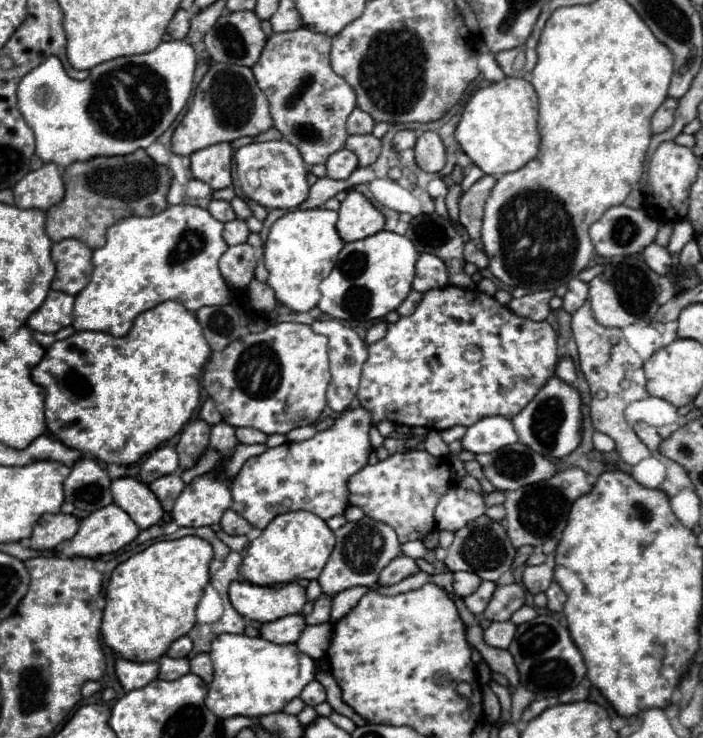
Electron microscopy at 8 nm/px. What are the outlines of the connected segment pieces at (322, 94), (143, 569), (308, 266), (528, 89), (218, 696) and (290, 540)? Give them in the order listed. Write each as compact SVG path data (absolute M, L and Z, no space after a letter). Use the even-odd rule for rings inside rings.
M306 27L274 33L252 67L256 83L270 103L274 127L300 151L306 165L326 163L332 153L344 147L346 119L356 107L354 89L330 67L330 43L328 35Z
M182 537L174 541L156 541L148 549L132 555L120 563L108 581L106 587L106 607L102 617L102 639L104 643L120 653L128 661L146 663L160 659L172 641L184 637L196 625L196 607L204 593L204 587L210 581L208 565L212 561L212 547L200 537Z
M324 207L318 209L296 209L280 217L268 233L264 243L264 263L270 273L268 285L274 289L276 299L296 313L310 311L320 301L318 285L336 265L336 257L344 247L336 231L336 211L328 211Z
M506 77L498 83L478 89L464 107L462 119L456 127L456 141L462 151L486 173L486 175L504 175L518 171L532 157L536 157L540 147L538 135L538 97L526 79Z
M224 633L212 641L210 657L214 663L214 679L208 687L206 707L220 719L234 715L262 717L282 711L282 707L298 697L314 679L316 669L316 661L302 653L294 643L276 645L262 637L230 633Z
M290 511L290 513L278 515L274 521L268 523L262 535L250 543L246 551L248 555L244 557L240 567L242 577L254 585L278 585L278 583L290 583L296 579L308 579L308 581L318 579L320 571L324 569L334 549L332 531L340 529L344 523L346 523L344 515L336 515L328 521L322 521L310 511Z

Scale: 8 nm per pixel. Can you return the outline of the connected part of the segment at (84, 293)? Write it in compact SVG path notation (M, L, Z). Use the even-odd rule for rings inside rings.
M172 205L152 217L128 217L114 223L106 231L106 245L94 251L94 273L90 283L76 295L72 327L76 331L104 331L114 337L124 337L138 313L164 301L178 301L190 311L198 311L204 305L230 303L230 289L218 271L218 259L228 249L222 231L224 223L216 221L208 209L194 205Z

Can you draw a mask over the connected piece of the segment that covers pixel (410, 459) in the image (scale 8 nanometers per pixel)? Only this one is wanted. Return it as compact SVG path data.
M410 449L404 453L394 453L388 459L366 465L362 471L350 477L350 505L360 507L370 519L390 525L400 543L426 539L428 533L436 529L434 509L440 497L452 487L450 461L432 457L424 449Z

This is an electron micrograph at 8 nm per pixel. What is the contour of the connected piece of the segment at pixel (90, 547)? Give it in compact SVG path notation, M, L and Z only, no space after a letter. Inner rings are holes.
M116 503L106 505L80 521L78 533L60 551L66 557L100 557L114 553L136 539L140 529Z

